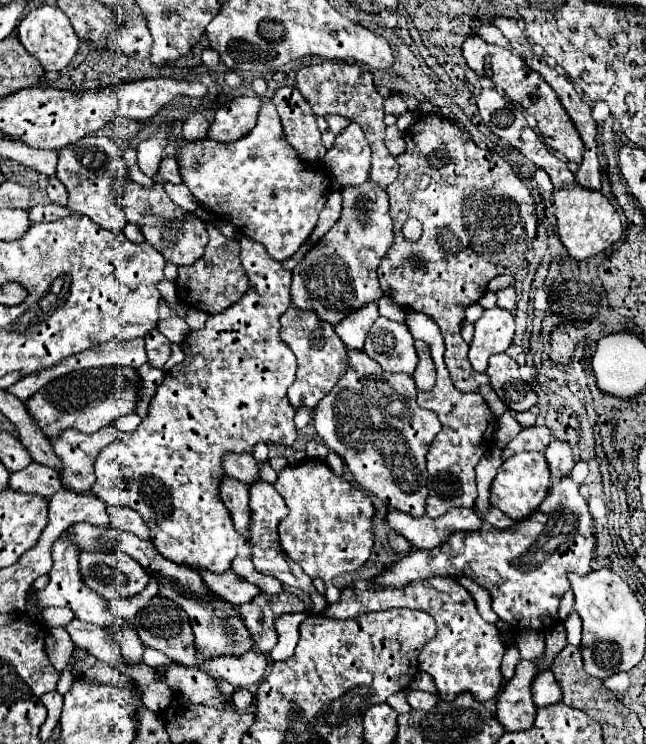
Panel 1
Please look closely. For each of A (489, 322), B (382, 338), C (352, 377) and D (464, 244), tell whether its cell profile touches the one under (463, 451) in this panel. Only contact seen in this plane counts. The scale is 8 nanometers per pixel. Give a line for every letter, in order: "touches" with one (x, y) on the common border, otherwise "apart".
A: apart
B: touches (409, 331)
C: touches (429, 447)
D: touches (446, 367)

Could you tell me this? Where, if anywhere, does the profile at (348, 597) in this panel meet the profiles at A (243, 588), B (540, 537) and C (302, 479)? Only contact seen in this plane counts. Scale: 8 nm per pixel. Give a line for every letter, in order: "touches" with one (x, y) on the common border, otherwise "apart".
A: apart
B: touches (414, 580)
C: touches (337, 600)

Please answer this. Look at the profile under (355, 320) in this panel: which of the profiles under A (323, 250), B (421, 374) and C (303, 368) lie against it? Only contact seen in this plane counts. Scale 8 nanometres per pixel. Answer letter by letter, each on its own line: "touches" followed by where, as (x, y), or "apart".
A: touches (355, 310)
B: apart
C: touches (340, 339)

